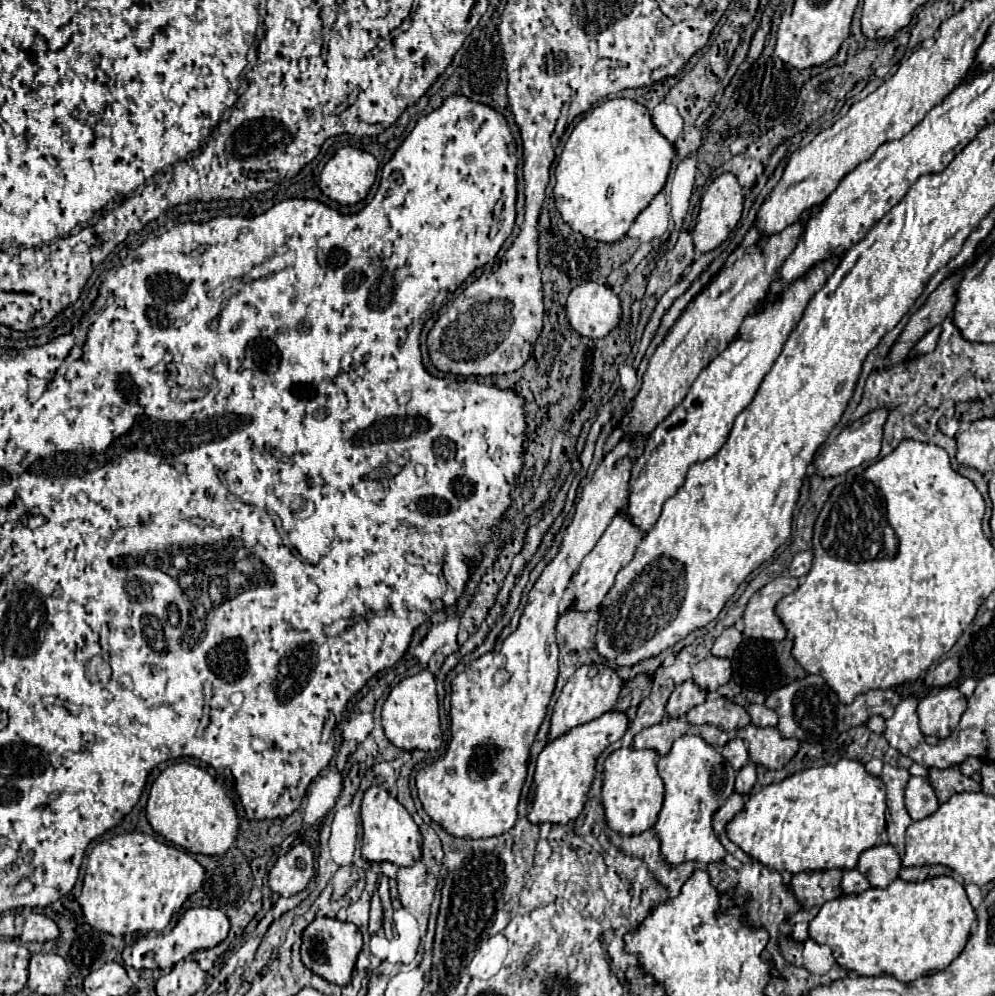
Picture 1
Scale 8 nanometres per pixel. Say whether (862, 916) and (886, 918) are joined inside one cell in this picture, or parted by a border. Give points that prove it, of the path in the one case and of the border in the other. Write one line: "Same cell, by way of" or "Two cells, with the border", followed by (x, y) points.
Same cell, by way of (874, 916)

